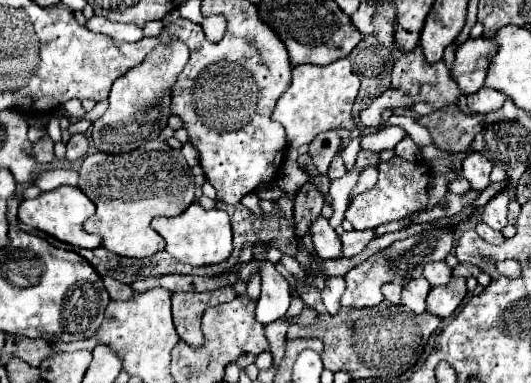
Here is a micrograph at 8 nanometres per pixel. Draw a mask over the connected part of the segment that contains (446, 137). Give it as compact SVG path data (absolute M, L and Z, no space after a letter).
M445 107L427 117L421 117L419 123L429 129L435 145L441 151L463 153L471 145L477 133L483 129L479 115L465 115L457 107Z

